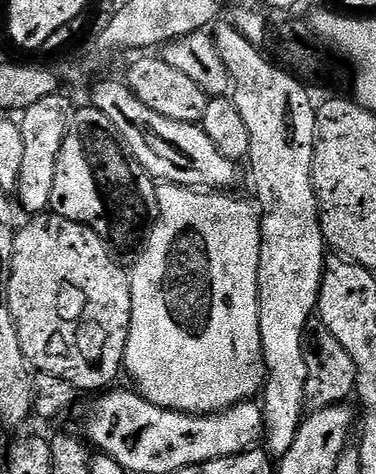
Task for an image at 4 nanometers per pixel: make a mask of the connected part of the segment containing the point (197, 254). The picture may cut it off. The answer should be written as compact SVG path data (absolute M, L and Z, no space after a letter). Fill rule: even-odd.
M161 183L161 184L160 184L160 185L159 185L159 187L157 187L157 188L160 188L160 189L158 189L158 190L157 190L157 192L156 192L156 200L155 200L155 196L154 196L154 219L153 219L153 220L152 220L152 221L151 221L151 224L150 224L150 231L149 231L149 232L148 232L148 233L147 233L147 236L146 236L146 239L145 239L145 240L144 240L144 241L143 241L143 244L142 244L142 251L141 251L141 252L140 252L140 253L139 253L139 255L137 255L137 256L136 256L136 257L135 257L135 259L136 259L136 258L137 258L137 260L136 260L136 265L134 265L134 266L133 266L133 268L132 268L132 272L131 272L131 268L130 268L130 283L131 283L131 286L132 286L132 317L131 317L131 318L130 318L130 326L129 326L129 327L128 327L128 341L127 341L127 342L126 342L126 350L125 350L125 351L124 351L124 366L123 366L123 371L124 371L124 372L125 372L125 373L126 373L126 376L127 376L127 372L128 372L128 376L129 376L129 378L130 378L130 379L132 379L132 380L133 380L133 382L134 382L134 383L136 383L136 384L133 384L133 385L134 385L134 388L135 388L135 391L137 391L137 392L139 392L139 393L140 393L140 396L141 396L141 398L142 398L142 399L143 399L143 400L148 400L148 401L149 401L149 402L151 402L151 403L152 403L152 404L153 404L153 405L154 405L154 406L158 406L158 407L159 407L159 408L168 408L168 409L169 409L169 411L171 411L171 412L186 412L186 413L189 413L189 414L191 414L191 415L193 415L193 416L202 416L202 415L205 415L205 414L213 414L213 413L215 413L215 412L223 412L223 411L224 411L224 409L225 409L225 408L233 408L233 406L234 406L234 405L236 405L236 404L242 404L242 403L245 403L245 402L248 402L248 401L251 401L251 400L252 400L252 399L253 399L253 397L255 397L255 396L252 396L252 395L254 395L254 394L255 394L255 392L256 392L256 395L257 395L257 392L258 392L258 381L259 381L259 380L260 380L260 379L261 379L261 376L262 376L262 368L261 368L261 364L262 364L262 353L261 353L261 351L260 351L260 327L259 327L259 326L258 326L258 258L259 258L259 257L260 257L260 221L259 221L259 219L258 219L258 212L257 212L257 209L256 209L256 208L255 208L255 207L253 207L253 205L252 205L252 204L251 204L251 203L249 203L249 204L250 204L250 205L248 205L248 204L247 204L247 202L246 202L246 201L244 201L244 200L239 200L239 198L238 198L238 197L236 197L236 196L228 196L228 195L232 195L232 194L225 194L225 193L224 193L224 192L223 192L223 191L220 191L220 190L197 190L197 189L194 189L194 188L184 188L184 187L183 187L183 186L181 186L181 185L180 185L180 184L166 184L166 183Z

